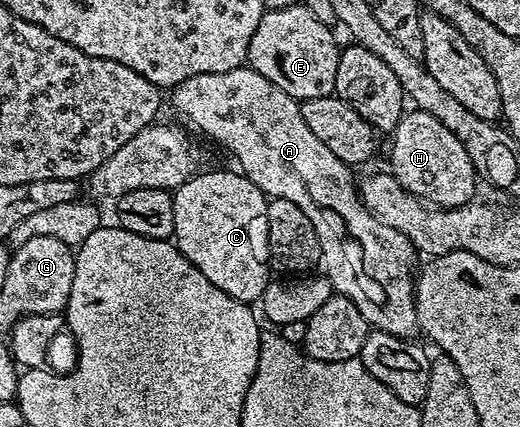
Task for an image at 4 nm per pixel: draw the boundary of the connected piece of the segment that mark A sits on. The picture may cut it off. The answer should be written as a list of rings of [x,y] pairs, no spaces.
[[[251,66],[226,70],[222,74],[194,74],[194,78],[186,78],[186,82],[177,84],[175,88],[171,89],[170,96],[172,96],[173,106],[198,131],[205,132],[206,135],[217,140],[218,143],[229,148],[236,155],[236,160],[240,163],[237,164],[239,171],[243,172],[246,178],[250,178],[250,182],[254,182],[254,186],[258,186],[258,190],[262,190],[264,195],[269,198],[294,202],[294,206],[298,206],[298,210],[302,210],[302,214],[306,214],[306,218],[310,218],[310,222],[314,226],[314,234],[318,234],[322,272],[332,283],[333,293],[350,298],[350,302],[354,302],[354,306],[358,306],[358,310],[362,310],[362,318],[366,318],[373,329],[389,332],[403,340],[412,340],[420,332],[420,322],[416,313],[416,281],[414,279],[418,272],[418,263],[416,264],[418,253],[415,245],[406,234],[402,234],[402,230],[394,230],[394,226],[386,226],[386,222],[382,222],[370,214],[370,210],[360,200],[357,181],[355,179],[352,181],[353,169],[346,162],[342,162],[342,158],[336,157],[319,138],[314,138],[310,126],[306,126],[306,122],[302,118],[299,100],[286,94],[286,90],[278,90],[278,86],[274,86],[274,82],[270,82],[270,78],[262,78],[262,74],[258,74]]]

